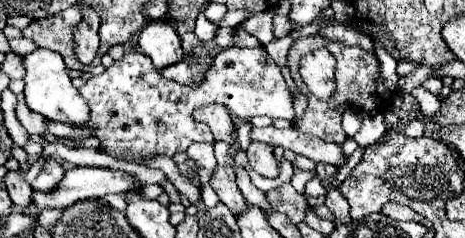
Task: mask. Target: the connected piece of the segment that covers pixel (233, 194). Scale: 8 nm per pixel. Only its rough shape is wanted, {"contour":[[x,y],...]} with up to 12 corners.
{"contour":[[218,167],[210,185],[234,217],[248,209],[232,167]]}

